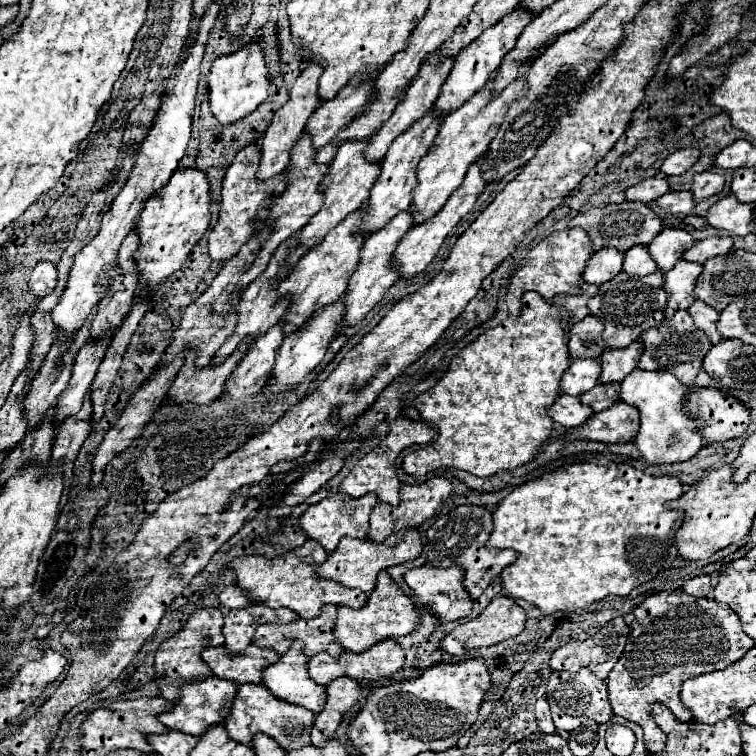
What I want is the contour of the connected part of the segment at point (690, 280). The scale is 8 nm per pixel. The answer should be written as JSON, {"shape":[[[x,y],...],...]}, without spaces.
{"shape":[[[679,260],[675,268],[665,274],[665,292],[669,294],[665,316],[673,316],[677,310],[687,310],[695,302],[695,282],[697,276],[703,272],[703,266],[697,262]]]}

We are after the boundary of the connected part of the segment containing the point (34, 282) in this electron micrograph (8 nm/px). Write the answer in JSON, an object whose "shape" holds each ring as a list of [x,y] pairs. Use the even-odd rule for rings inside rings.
{"shape":[[[39,262],[29,278],[29,292],[35,298],[43,298],[51,294],[57,286],[57,268],[51,262]]]}

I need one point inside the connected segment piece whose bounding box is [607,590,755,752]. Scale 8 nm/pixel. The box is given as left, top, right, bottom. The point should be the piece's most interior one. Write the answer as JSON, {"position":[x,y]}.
{"position":[667,645]}

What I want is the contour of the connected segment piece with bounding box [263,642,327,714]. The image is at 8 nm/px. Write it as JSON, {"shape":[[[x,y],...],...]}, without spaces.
{"shape":[[[293,642],[289,652],[285,652],[277,664],[265,668],[263,684],[279,700],[319,714],[325,706],[327,690],[309,678],[307,660],[309,658],[303,654],[303,642]]]}

